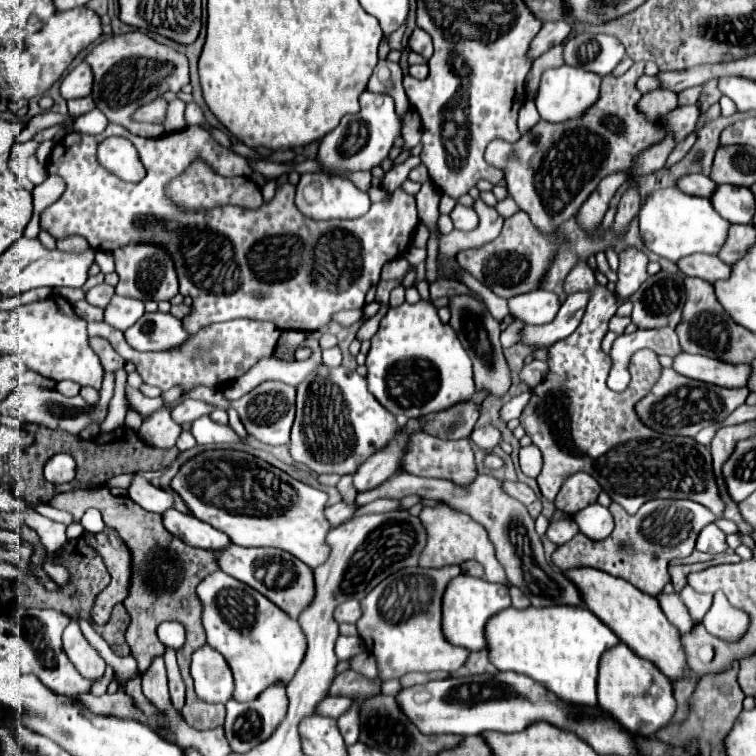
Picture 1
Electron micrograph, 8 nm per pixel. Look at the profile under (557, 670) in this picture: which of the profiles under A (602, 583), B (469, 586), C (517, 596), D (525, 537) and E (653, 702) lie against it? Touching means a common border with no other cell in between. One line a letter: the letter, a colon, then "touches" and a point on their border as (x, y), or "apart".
A: touches (603, 622)
B: touches (489, 620)
C: touches (520, 608)
D: touches (557, 605)
E: touches (598, 671)

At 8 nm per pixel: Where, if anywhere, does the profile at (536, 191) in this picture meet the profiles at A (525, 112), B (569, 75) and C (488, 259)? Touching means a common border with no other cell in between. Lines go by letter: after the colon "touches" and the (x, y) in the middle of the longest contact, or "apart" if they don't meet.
A: touches (531, 127)
B: touches (578, 116)
C: touches (535, 225)

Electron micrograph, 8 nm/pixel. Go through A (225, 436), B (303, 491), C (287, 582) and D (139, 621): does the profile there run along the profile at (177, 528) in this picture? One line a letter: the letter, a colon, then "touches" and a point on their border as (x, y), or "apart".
A: apart
B: touches (212, 526)
C: touches (224, 547)
D: touches (181, 538)

